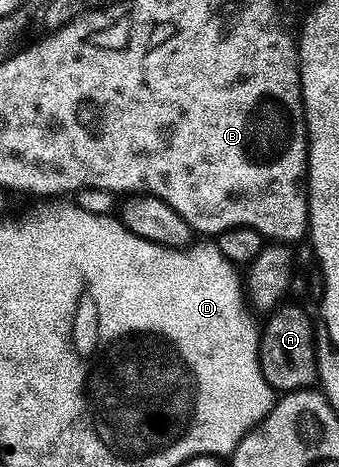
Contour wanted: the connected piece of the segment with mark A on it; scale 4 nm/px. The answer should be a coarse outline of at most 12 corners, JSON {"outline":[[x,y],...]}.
{"outline":[[299,304],[266,315],[259,363],[276,392],[316,385],[317,326]]}

